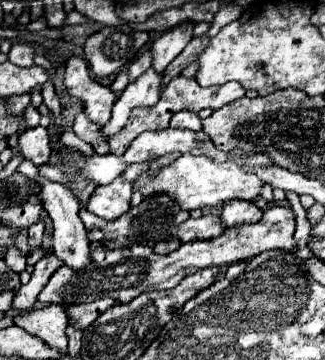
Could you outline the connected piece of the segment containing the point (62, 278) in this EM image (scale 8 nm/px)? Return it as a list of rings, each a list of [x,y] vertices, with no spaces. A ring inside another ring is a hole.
[[[273,206],[265,210],[263,218],[255,224],[241,224],[229,228],[229,234],[215,238],[213,242],[185,242],[179,250],[169,254],[157,254],[151,246],[129,246],[121,250],[105,250],[101,246],[93,248],[93,262],[85,270],[71,270],[61,266],[53,278],[41,290],[39,302],[45,304],[77,304],[93,302],[103,296],[117,298],[117,302],[131,302],[135,296],[151,290],[171,290],[187,274],[203,270],[207,266],[225,266],[237,260],[249,260],[259,252],[281,248],[291,250],[295,232],[295,214],[289,206]]]

